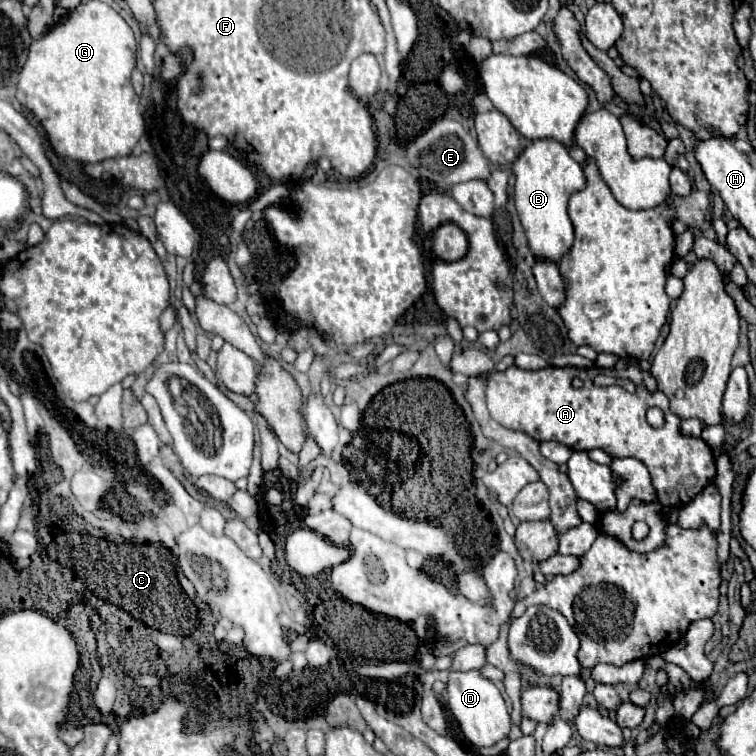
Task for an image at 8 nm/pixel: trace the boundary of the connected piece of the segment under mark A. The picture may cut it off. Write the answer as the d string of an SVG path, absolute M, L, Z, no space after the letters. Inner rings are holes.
M510 366L504 372L492 372L492 376L488 378L486 384L486 404L488 410L492 414L492 418L510 428L510 430L518 430L518 432L526 432L528 436L532 436L538 442L544 440L556 440L564 446L568 446L570 450L586 450L586 448L600 448L606 454L610 454L612 458L636 458L640 462L646 464L650 478L652 478L652 486L654 486L654 494L656 498L652 502L642 502L638 498L632 498L628 508L624 512L618 510L606 510L600 514L600 522L598 522L598 530L602 534L608 534L616 540L620 540L628 550L632 552L652 552L664 546L666 540L666 510L668 508L680 508L686 506L696 494L702 492L702 488L706 488L706 484L710 484L716 476L716 464L714 464L714 454L712 448L702 440L702 438L694 438L694 436L686 436L680 430L680 418L676 414L670 412L670 402L666 398L666 394L662 394L656 386L656 380L650 372L644 372L640 368L626 368L618 378L630 378L636 384L636 392L628 392L622 386L594 386L592 378L598 374L608 374L608 376L616 376L618 372L614 370L582 370L582 368L542 368L542 370L522 370L518 366ZM572 378L582 378L584 386L582 388L574 388L572 386ZM650 406L658 406L664 410L666 414L666 424L662 428L652 428L646 422L646 410ZM636 520L644 520L650 526L650 534L646 536L646 540L636 542L632 540L632 526Z

